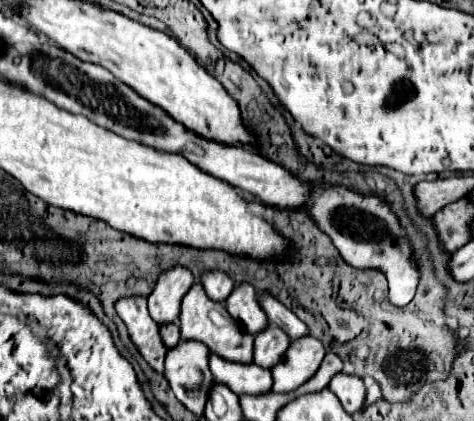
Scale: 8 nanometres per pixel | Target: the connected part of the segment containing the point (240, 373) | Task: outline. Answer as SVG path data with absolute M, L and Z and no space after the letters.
M211 354L209 368L217 382L225 384L237 396L259 396L271 392L271 372L257 364L235 364Z

